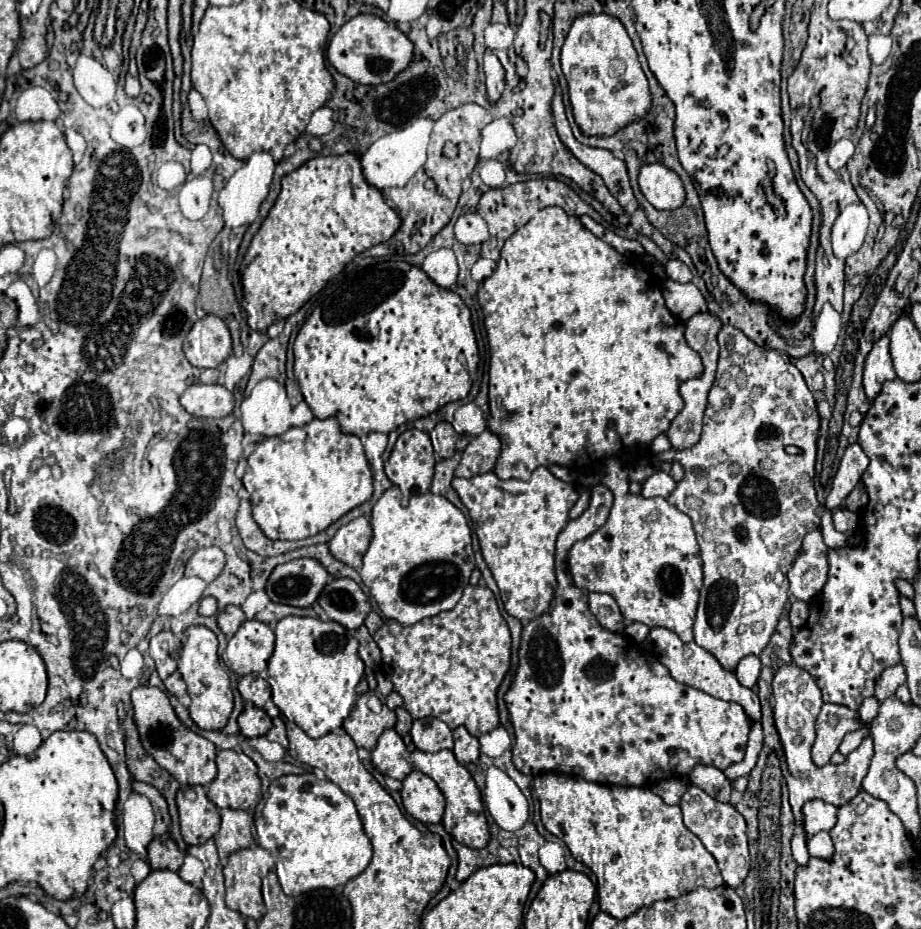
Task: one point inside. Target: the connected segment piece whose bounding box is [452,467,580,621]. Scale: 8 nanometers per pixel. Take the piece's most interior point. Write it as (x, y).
(520, 520)

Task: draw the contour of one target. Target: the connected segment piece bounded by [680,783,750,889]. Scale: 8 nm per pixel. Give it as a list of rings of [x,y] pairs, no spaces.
[[[690,783],[688,791],[682,795],[680,809],[684,813],[684,825],[698,835],[698,839],[704,843],[704,847],[714,855],[718,861],[720,873],[724,877],[724,883],[732,889],[736,889],[748,875],[750,869],[750,855],[748,855],[748,837],[746,837],[746,821],[744,817],[730,805],[720,803],[706,795],[702,789]]]

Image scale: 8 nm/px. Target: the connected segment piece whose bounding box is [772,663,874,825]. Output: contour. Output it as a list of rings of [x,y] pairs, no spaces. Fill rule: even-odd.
[[[790,663],[782,665],[774,679],[772,679],[772,709],[774,709],[774,725],[780,735],[784,757],[788,766],[789,775],[786,784],[789,793],[789,803],[792,805],[796,823],[802,823],[802,805],[812,799],[828,801],[830,805],[842,807],[850,803],[862,791],[862,779],[868,773],[870,759],[874,755],[872,739],[864,739],[856,751],[852,751],[844,763],[828,763],[824,767],[816,767],[810,759],[810,747],[814,743],[814,723],[822,707],[822,691],[816,685],[816,679],[802,667]]]

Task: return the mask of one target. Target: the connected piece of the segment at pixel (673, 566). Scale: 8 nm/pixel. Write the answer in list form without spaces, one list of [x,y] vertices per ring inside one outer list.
[[[606,459],[600,473],[602,483],[614,493],[614,505],[608,521],[590,537],[576,541],[568,551],[568,567],[572,581],[578,589],[608,593],[618,603],[626,621],[638,621],[652,627],[666,627],[674,631],[684,643],[692,641],[692,625],[698,607],[698,593],[702,587],[702,559],[688,515],[672,507],[664,497],[646,499],[642,495],[628,493],[628,469],[620,459]]]

